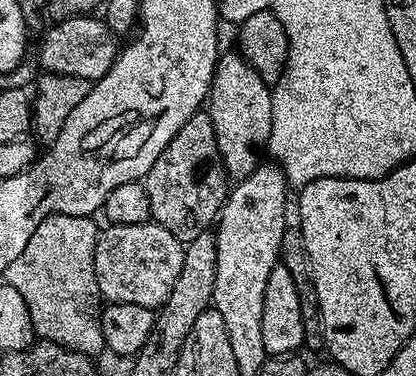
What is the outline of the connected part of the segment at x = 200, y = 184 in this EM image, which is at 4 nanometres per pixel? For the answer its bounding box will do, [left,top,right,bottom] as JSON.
[142,110,230,244]

